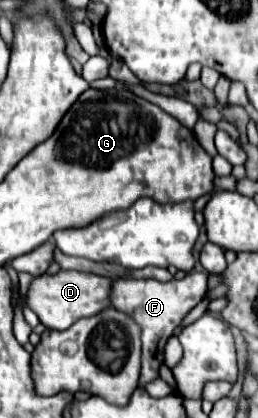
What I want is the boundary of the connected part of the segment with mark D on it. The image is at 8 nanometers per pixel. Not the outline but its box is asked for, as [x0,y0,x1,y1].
[25,270,111,330]

